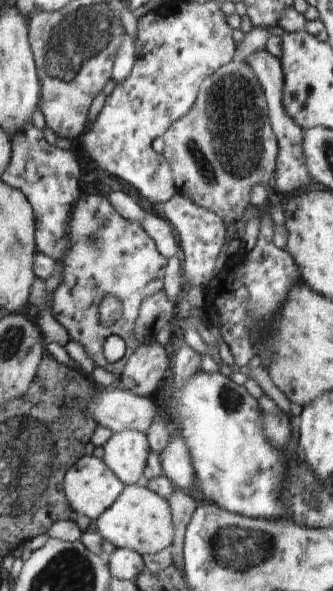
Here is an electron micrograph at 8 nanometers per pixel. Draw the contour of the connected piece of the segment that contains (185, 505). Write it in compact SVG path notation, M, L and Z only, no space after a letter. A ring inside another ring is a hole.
M175 488L173 494L168 498L168 503L172 512L172 523L174 526L174 539L169 548L174 558L174 564L182 570L184 534L186 526L196 509L196 503L189 492Z

